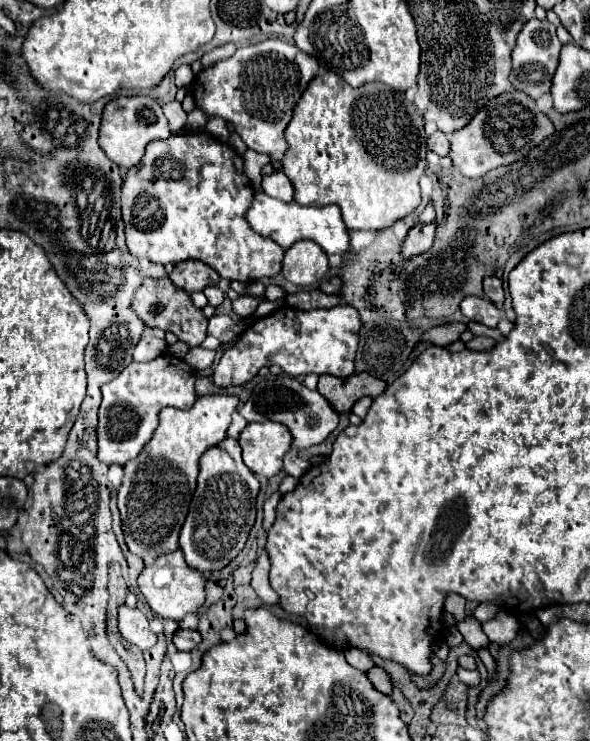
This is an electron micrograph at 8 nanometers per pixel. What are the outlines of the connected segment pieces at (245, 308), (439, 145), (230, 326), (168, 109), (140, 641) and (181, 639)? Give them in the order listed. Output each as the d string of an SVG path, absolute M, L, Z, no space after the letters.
M239 297L237 301L233 301L233 311L239 315L239 317L251 317L253 311L257 309L259 301L255 297Z
M437 131L437 133L433 133L433 135L427 139L427 147L429 147L433 153L445 157L445 155L449 153L449 137L447 137L445 133Z
M215 315L209 319L209 335L217 337L221 343L229 343L235 337L235 321L227 315Z
M179 101L165 103L165 105L163 105L163 113L165 113L167 121L169 121L171 131L179 131L179 129L183 129L183 125L185 125L185 121L187 121L187 113L183 111L183 107L181 107Z
M121 605L117 609L119 617L119 633L133 645L137 645L139 649L149 649L155 645L157 635L151 631L149 627L149 619L139 611L139 609L131 609L127 605Z
M183 629L183 631L177 631L175 637L173 637L173 645L179 649L179 651L191 651L195 649L197 645L201 643L201 635L193 629Z

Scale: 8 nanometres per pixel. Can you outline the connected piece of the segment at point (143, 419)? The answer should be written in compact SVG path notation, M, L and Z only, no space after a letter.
M165 353L149 363L131 363L127 365L117 379L101 385L103 401L99 407L99 425L97 425L97 459L105 465L125 465L127 461L137 459L137 455L143 451L145 443L153 437L153 431L157 429L157 415L163 407L177 407L177 409L187 409L193 407L197 401L197 395L193 391L195 385L195 369L191 369L183 359Z

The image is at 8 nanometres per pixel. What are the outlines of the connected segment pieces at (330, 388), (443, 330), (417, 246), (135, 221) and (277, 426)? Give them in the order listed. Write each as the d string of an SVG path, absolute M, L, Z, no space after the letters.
M367 373L351 375L351 379L339 379L333 375L321 375L317 391L333 405L337 413L351 413L353 405L361 397L377 397L385 391L385 381Z
M449 323L449 325L439 325L439 327L433 327L429 331L423 333L420 342L431 343L431 345L439 345L439 347L445 347L453 341L459 339L459 335L465 331L467 327L463 323Z
M435 221L433 223L417 223L407 239L403 241L403 247L401 247L401 253L405 257L413 257L413 255L421 255L425 251L429 251L429 247L433 245L433 239L435 239Z
M205 131L171 135L165 141L151 141L141 163L127 171L127 179L121 187L121 213L127 247L133 255L147 257L161 265L199 259L231 281L249 283L261 277L273 277L281 271L285 251L281 251L275 241L257 235L247 225L245 211L249 209L251 199L253 187L243 173L243 159L231 145L217 141Z
M249 423L239 437L245 465L255 475L275 477L283 469L283 457L291 447L291 439L289 429L281 423Z

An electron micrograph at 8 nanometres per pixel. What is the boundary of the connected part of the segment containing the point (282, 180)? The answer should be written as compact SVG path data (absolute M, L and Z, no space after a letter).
M273 171L271 175L263 175L261 189L263 189L263 193L267 193L269 197L275 197L279 201L285 201L285 203L293 201L293 185L283 171Z

